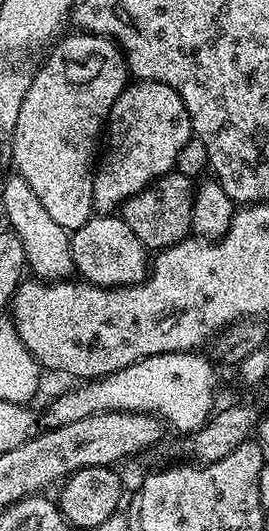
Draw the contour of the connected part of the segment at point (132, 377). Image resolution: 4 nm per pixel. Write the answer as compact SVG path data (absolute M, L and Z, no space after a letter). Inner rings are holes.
M197 352L153 354L102 378L76 384L78 386L60 395L53 404L52 420L62 425L100 411L122 410L151 413L170 422L182 434L198 430L215 409L216 372L211 362Z

